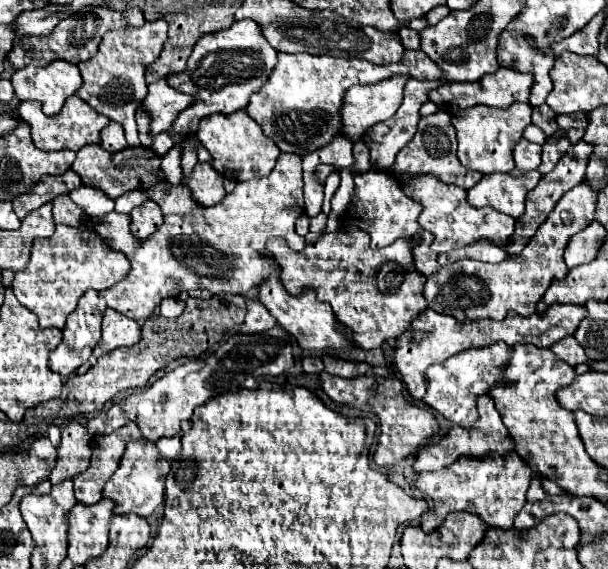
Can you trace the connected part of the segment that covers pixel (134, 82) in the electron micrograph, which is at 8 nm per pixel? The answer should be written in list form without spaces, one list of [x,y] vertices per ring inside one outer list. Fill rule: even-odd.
[[[147,21],[143,27],[125,27],[117,31],[105,33],[97,53],[89,61],[81,61],[79,71],[83,77],[83,85],[77,95],[89,103],[97,113],[105,115],[111,121],[117,121],[125,127],[125,137],[129,147],[141,145],[135,113],[147,95],[145,71],[159,57],[167,37],[165,21]]]

